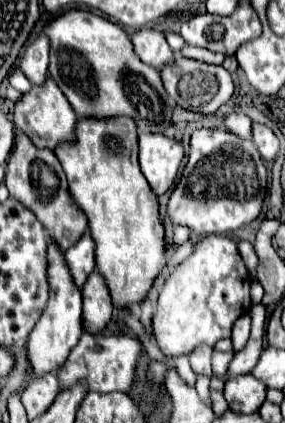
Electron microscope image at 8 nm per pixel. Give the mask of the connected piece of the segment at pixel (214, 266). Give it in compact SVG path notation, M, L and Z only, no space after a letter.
M205 236L195 244L195 252L173 268L163 284L153 316L153 336L159 348L175 358L189 354L197 346L215 346L221 338L231 338L233 322L251 308L251 276L241 262L237 242L229 236Z

